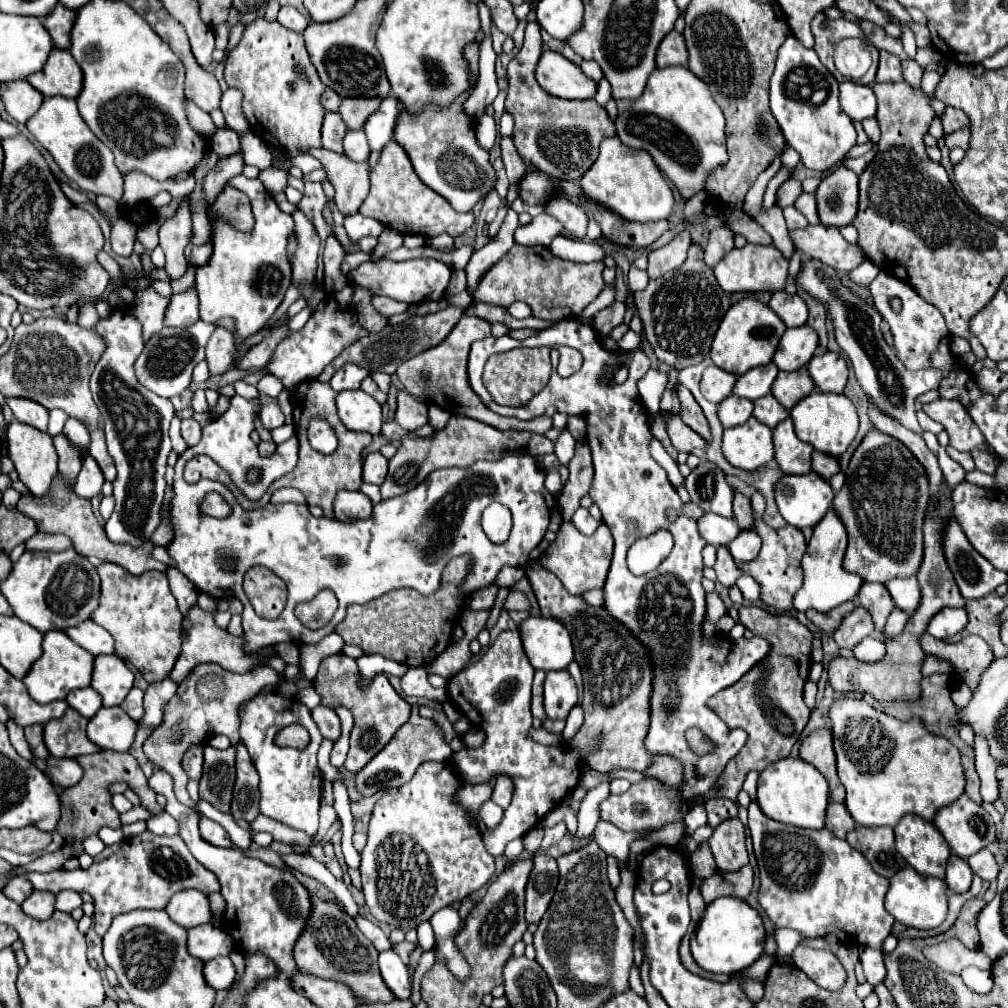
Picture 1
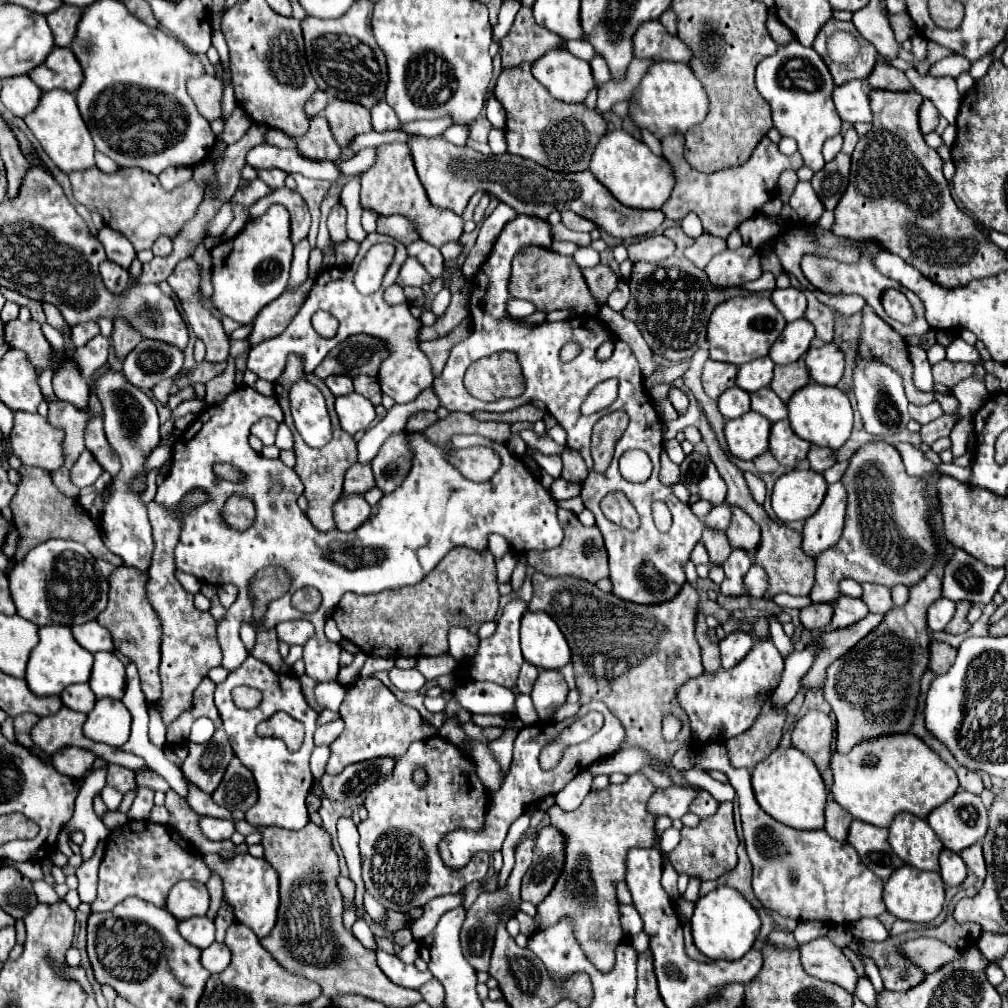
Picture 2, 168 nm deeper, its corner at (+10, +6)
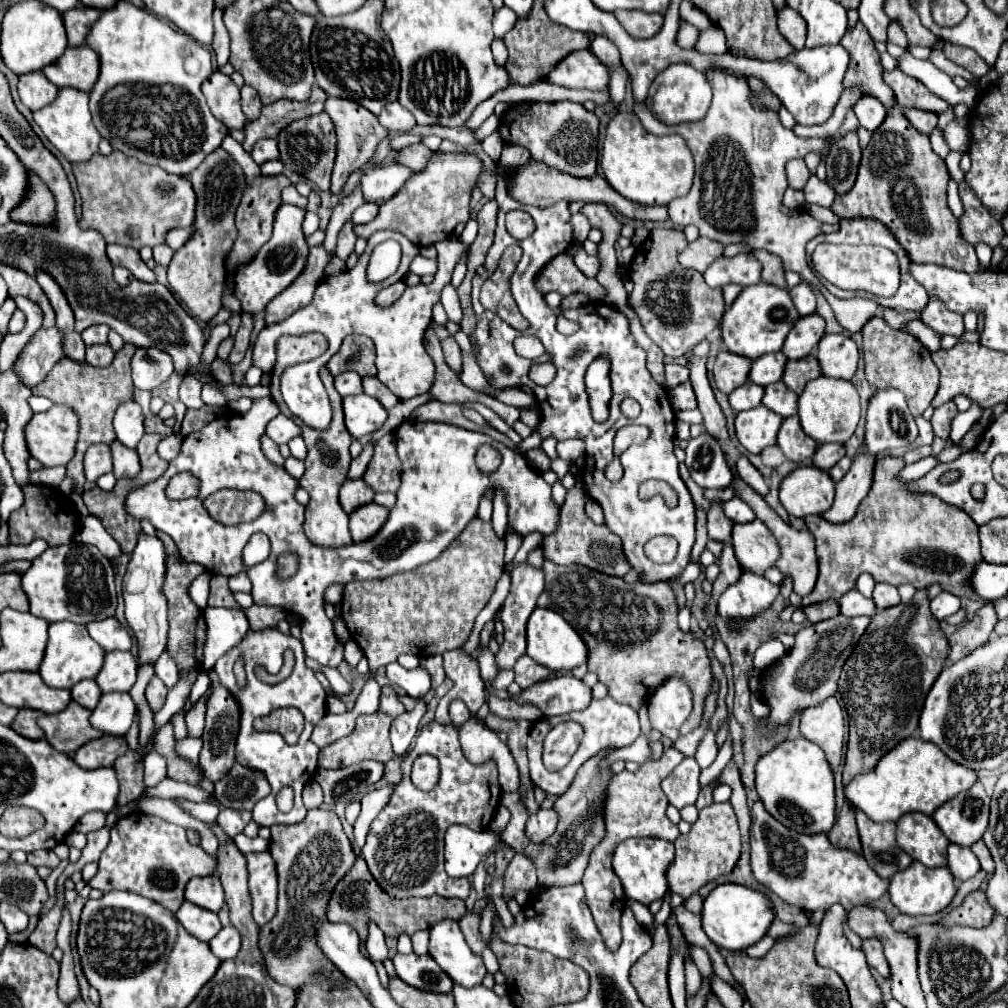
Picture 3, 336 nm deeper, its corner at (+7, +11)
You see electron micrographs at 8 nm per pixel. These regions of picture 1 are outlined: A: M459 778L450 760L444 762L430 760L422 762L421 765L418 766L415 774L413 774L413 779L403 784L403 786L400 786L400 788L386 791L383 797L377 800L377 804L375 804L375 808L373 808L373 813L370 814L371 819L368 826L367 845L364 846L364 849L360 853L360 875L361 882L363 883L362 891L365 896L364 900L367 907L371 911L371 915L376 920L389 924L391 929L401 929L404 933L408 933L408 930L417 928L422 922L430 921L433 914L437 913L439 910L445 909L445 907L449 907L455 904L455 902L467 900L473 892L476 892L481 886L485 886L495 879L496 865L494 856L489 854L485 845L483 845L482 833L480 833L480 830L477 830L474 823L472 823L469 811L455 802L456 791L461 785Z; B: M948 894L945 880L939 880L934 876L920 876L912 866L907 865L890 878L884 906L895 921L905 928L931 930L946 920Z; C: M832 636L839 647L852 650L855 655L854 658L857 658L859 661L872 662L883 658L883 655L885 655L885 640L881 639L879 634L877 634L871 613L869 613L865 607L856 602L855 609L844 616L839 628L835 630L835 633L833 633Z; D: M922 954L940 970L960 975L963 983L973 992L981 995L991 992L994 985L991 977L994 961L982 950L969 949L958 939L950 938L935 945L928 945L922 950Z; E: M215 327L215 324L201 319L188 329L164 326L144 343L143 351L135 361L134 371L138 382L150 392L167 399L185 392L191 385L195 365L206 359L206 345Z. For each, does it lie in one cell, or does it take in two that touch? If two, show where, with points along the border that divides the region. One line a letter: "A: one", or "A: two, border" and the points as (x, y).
A: one
B: one
C: two, border (876, 634), (865, 637), (852, 651)
D: two, border (990, 971), (975, 966), (968, 966), (960, 972), (960, 975)
E: one

